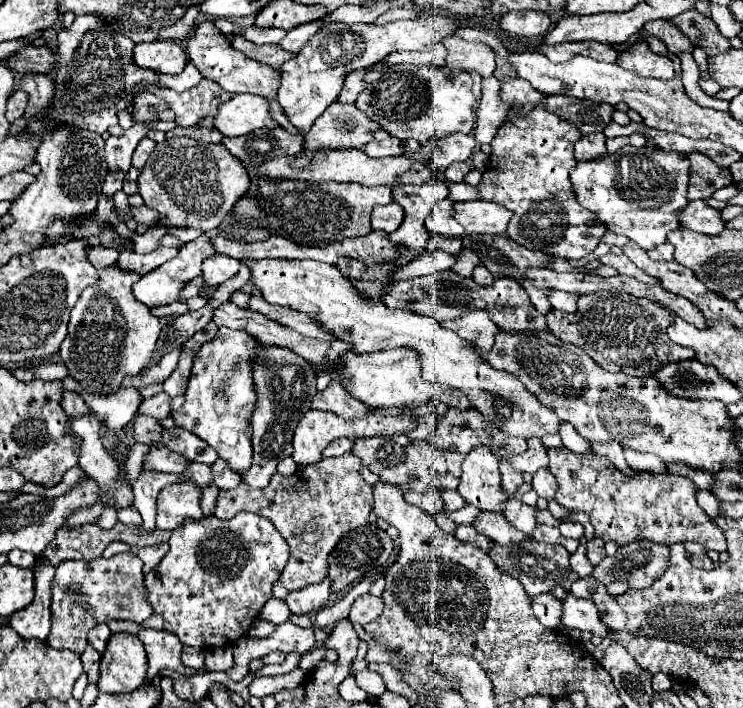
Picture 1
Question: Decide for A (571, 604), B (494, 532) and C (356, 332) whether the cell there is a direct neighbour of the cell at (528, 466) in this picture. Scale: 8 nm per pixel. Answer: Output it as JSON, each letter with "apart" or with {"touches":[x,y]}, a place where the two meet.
{"A":"apart","B":"apart","C":{"touches":[534,436]}}

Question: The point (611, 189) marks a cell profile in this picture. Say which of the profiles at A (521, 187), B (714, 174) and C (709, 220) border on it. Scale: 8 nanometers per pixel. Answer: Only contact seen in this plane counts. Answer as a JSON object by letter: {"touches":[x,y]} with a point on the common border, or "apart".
{"A":{"touches":[580,203]},"B":{"touches":[688,176]},"C":{"touches":[679,213]}}

